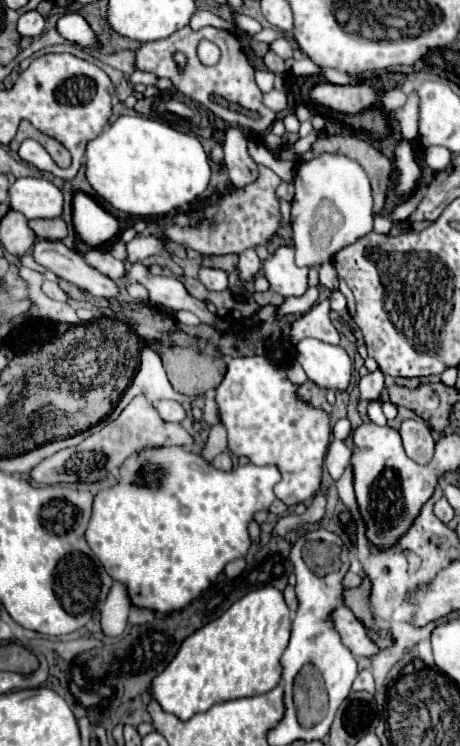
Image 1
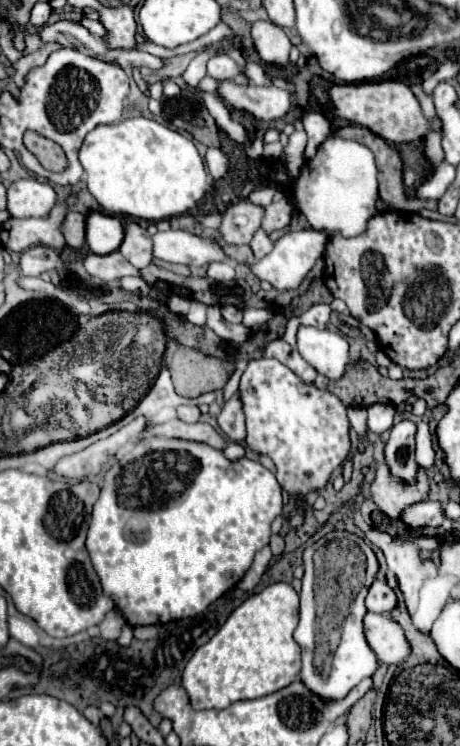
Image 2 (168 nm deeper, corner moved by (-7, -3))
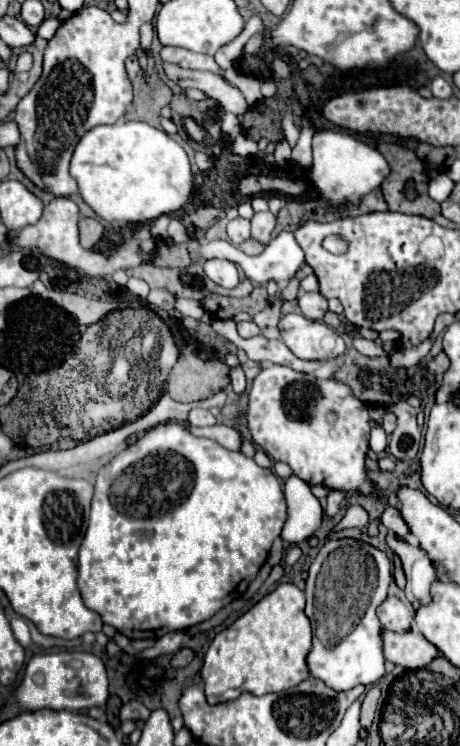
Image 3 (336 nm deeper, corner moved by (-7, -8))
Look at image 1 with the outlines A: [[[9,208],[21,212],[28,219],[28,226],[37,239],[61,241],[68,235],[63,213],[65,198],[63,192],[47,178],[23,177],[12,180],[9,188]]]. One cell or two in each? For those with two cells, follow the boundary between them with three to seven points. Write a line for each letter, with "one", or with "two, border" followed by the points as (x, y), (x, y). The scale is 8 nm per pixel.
A: two, border (62, 217), (51, 219), (30, 218), (28, 220)

